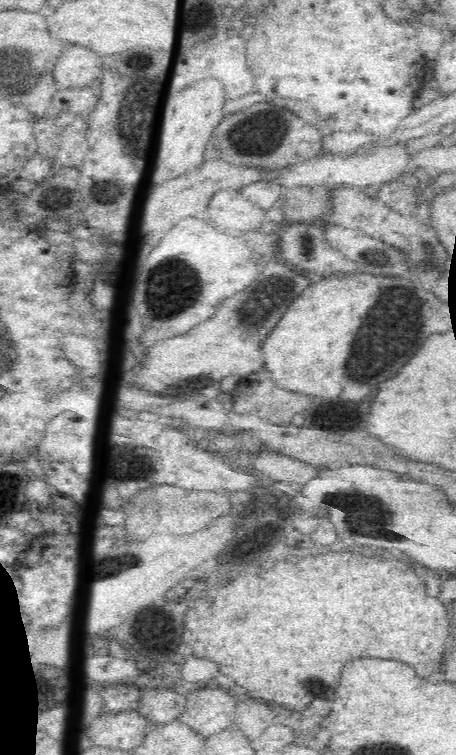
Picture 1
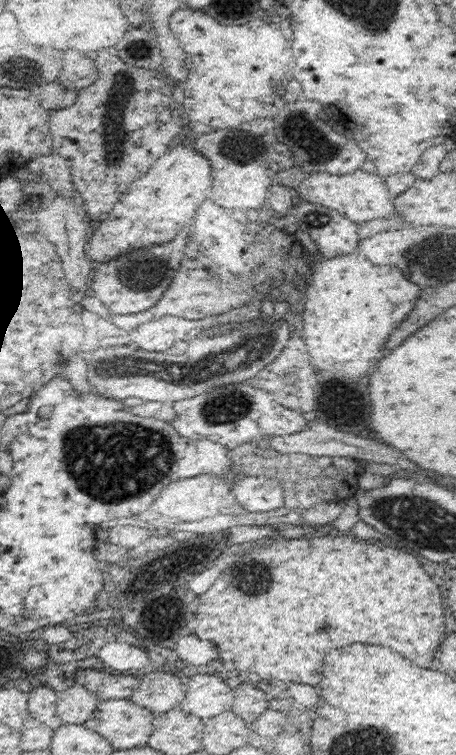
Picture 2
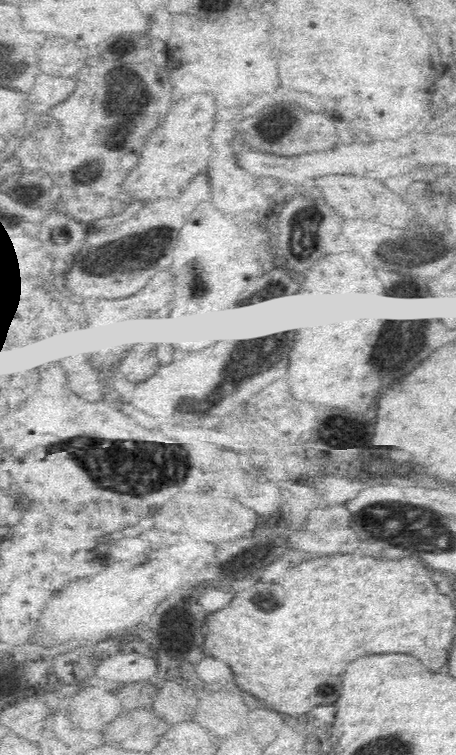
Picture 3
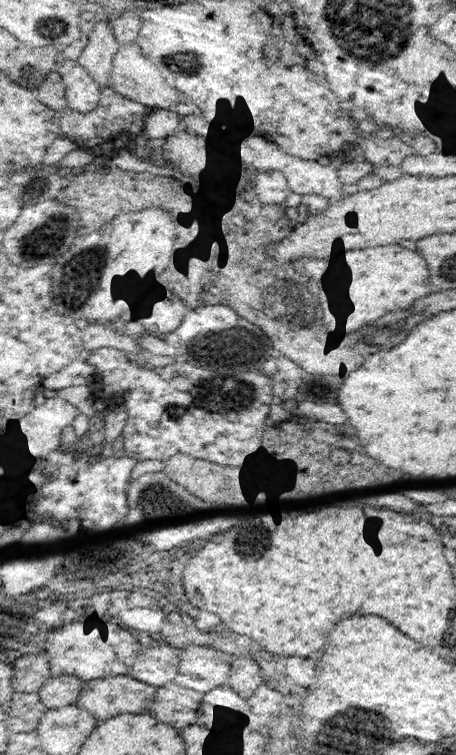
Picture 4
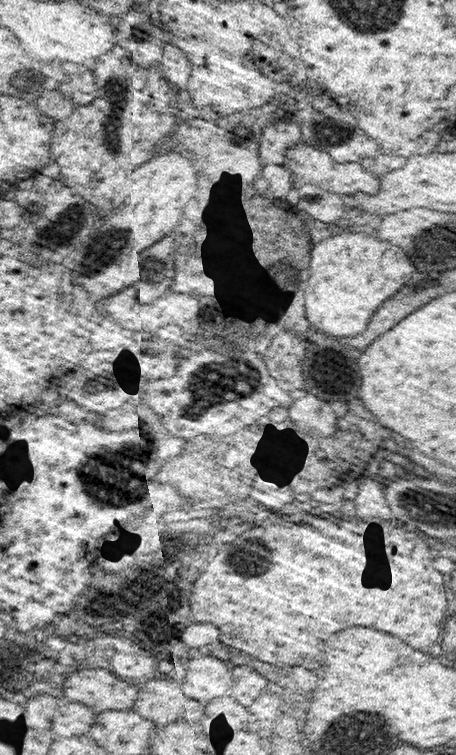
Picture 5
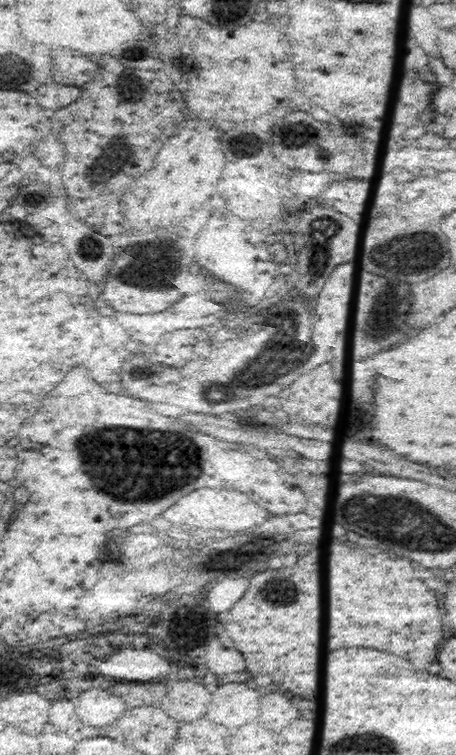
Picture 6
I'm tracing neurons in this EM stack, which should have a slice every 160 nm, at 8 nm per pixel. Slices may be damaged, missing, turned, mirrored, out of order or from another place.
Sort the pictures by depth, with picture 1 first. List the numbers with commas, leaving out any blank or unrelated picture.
1, 3, 6, 2, 5, 4

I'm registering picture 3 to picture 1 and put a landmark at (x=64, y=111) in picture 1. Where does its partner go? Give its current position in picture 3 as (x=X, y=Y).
(x=51, y=103)

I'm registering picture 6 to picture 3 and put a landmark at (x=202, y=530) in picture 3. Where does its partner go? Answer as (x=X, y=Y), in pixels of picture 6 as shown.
(x=215, y=525)

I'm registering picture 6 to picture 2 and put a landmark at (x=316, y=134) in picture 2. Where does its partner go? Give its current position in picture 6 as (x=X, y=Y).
(x=321, y=133)

